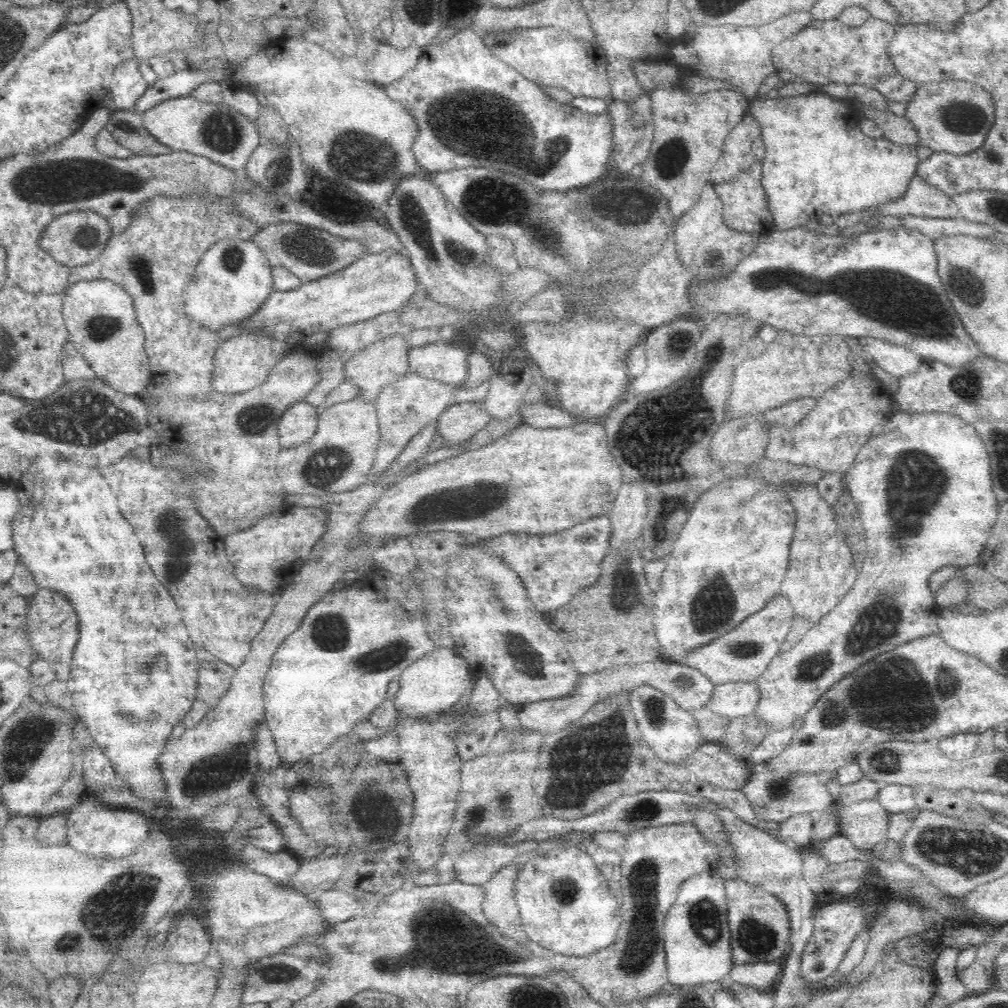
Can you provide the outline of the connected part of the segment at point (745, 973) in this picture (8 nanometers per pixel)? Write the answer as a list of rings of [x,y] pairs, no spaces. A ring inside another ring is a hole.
[[[760,961],[756,964],[733,965],[728,974],[734,982],[756,988],[758,990],[773,990],[780,977],[783,965],[781,961]]]

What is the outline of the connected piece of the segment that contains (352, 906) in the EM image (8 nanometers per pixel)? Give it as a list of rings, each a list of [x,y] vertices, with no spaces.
[[[328,890],[328,892],[320,894],[315,905],[321,908],[323,918],[332,925],[350,920],[350,918],[358,918],[362,912],[354,896],[350,896],[346,892],[338,892],[338,890]]]

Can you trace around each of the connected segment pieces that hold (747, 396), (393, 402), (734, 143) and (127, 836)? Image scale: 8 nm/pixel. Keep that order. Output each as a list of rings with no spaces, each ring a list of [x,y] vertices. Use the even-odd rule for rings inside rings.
[[[779,331],[778,338],[770,343],[766,356],[744,360],[736,366],[732,376],[732,394],[725,412],[729,419],[750,413],[764,413],[796,400],[811,397],[820,399],[824,392],[846,380],[854,368],[848,362],[848,346],[840,336],[810,336]],[[824,340],[824,342],[822,342]]]
[[[408,374],[404,380],[398,380],[396,384],[390,384],[384,392],[380,392],[376,400],[378,408],[378,422],[380,422],[380,446],[376,454],[376,462],[372,468],[372,476],[382,474],[406,448],[412,436],[425,426],[435,423],[434,420],[450,406],[456,404],[456,389],[452,384],[442,384],[438,380],[426,380],[418,374]]]
[[[750,114],[744,116],[726,136],[722,154],[711,172],[711,184],[727,183],[754,164],[753,140],[761,136],[758,121]]]
[[[82,802],[69,811],[68,818],[68,844],[78,850],[86,852],[90,856],[104,856],[104,858],[122,858],[132,854],[150,834],[152,824],[138,812],[122,812],[122,810],[110,810],[108,806],[102,806],[98,802]]]

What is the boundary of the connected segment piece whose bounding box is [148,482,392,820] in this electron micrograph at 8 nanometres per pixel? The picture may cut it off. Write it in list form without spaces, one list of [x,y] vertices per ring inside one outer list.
[[[382,482],[378,486],[364,484],[364,486],[355,488],[350,492],[336,492],[336,494],[320,497],[324,504],[323,507],[328,509],[327,532],[320,539],[320,542],[314,545],[312,556],[308,556],[308,560],[306,560],[303,567],[298,571],[298,574],[295,572],[290,582],[281,590],[282,596],[280,596],[278,604],[274,606],[274,612],[272,612],[270,620],[266,622],[266,626],[260,632],[260,636],[256,636],[256,640],[252,642],[252,652],[246,656],[244,664],[236,670],[236,676],[232,678],[232,686],[226,692],[226,696],[222,698],[222,702],[212,712],[208,712],[206,718],[196,728],[186,730],[180,738],[170,738],[168,744],[164,746],[164,752],[160,754],[160,760],[158,760],[160,762],[158,766],[160,766],[164,784],[166,784],[164,812],[160,812],[158,808],[154,808],[154,810],[150,810],[148,816],[162,818],[164,814],[172,812],[172,818],[180,818],[180,820],[182,818],[200,818],[200,816],[208,814],[210,810],[214,810],[216,806],[224,804],[226,800],[231,801],[236,799],[245,801],[247,804],[252,802],[252,795],[254,793],[252,782],[254,782],[254,776],[258,774],[258,770],[261,770],[261,767],[259,766],[258,749],[254,746],[254,740],[250,740],[256,724],[250,724],[250,722],[262,722],[264,720],[262,686],[264,686],[264,678],[268,674],[268,668],[272,664],[272,656],[276,654],[276,650],[280,648],[280,644],[292,632],[298,630],[298,626],[302,624],[302,620],[304,620],[304,616],[312,608],[312,604],[316,604],[318,600],[322,600],[322,596],[326,596],[330,592],[330,588],[335,588],[341,584],[343,573],[350,570],[364,570],[363,573],[366,573],[369,571],[366,570],[366,566],[374,566],[374,564],[362,562],[362,560],[370,560],[372,558],[372,550],[378,547],[378,542],[363,540],[364,535],[360,533],[359,524],[363,519],[363,514],[381,495],[380,492],[386,490],[390,484],[392,482]]]

